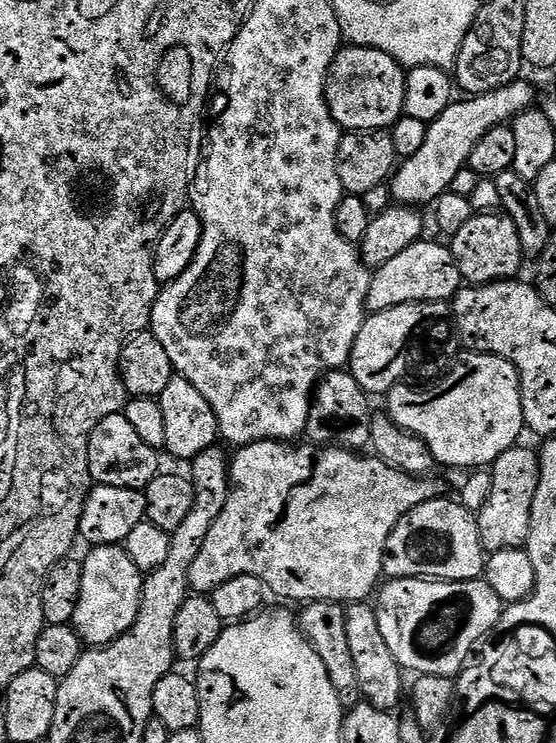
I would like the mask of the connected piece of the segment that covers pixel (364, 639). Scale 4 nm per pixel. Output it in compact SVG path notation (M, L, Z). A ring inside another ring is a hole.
M352 602L347 605L344 613L346 626L346 639L350 645L350 659L354 661L354 675L358 678L356 683L356 692L361 696L363 703L374 706L383 712L395 713L396 707L400 704L400 699L406 696L406 680L404 684L405 673L400 667L400 663L390 654L390 646L386 646L382 638L382 630L378 630L378 618L376 617L375 607L368 602Z

